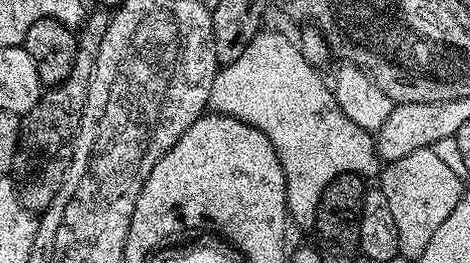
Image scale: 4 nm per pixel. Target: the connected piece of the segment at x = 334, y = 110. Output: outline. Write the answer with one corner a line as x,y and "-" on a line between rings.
263,28
257,36
240,52
237,60
225,63
219,69
216,80
212,80
212,96
209,109
215,114
226,114
230,118
240,120
268,136
272,140
272,148
276,148
276,156
280,160
280,168
284,168
286,181
286,208
289,217
306,232
313,231
316,208
320,204
320,196
324,196
324,188
336,180
341,174
377,175
380,170
380,159
375,139
371,131
360,128
344,116
340,104
334,99
333,89
321,78
319,71
310,65
310,61
302,55
299,43
294,42
286,34
278,30

